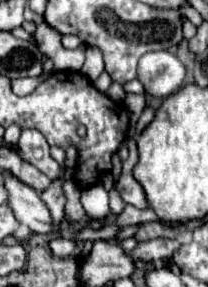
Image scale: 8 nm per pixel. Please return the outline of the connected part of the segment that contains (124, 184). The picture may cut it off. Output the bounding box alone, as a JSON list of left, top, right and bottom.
[117,137,147,209]

